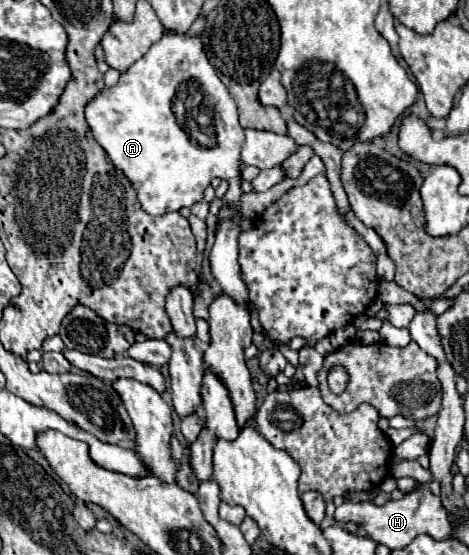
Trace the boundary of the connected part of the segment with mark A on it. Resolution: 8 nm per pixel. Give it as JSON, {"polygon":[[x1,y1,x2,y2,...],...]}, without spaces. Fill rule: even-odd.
{"polygon":[[163,35,139,61,121,73,113,87,103,87,85,105,85,119,93,139,131,181,141,207,149,215,179,211,203,201,203,191,213,177,229,183,223,205,233,207,235,215,219,221,209,261,221,291,245,305,249,295,237,263,237,237,243,219,239,213,243,195,239,155,245,137,237,119,237,105,211,67,201,37]]}

